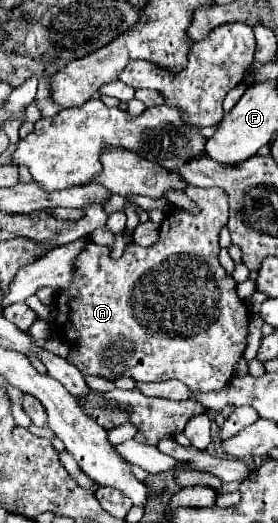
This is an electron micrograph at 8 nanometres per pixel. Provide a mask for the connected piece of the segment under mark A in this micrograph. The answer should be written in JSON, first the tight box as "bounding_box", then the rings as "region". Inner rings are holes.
{"bounding_box":[55,188,249,392],"region":[[[187,188],[187,196],[197,202],[199,206],[199,214],[191,214],[183,208],[175,208],[167,214],[167,218],[163,220],[161,224],[161,230],[159,230],[159,242],[149,246],[149,248],[141,248],[137,244],[129,244],[123,252],[123,256],[119,260],[111,260],[109,256],[109,248],[105,246],[97,246],[97,244],[91,244],[85,248],[85,252],[81,254],[81,258],[77,258],[75,266],[77,266],[77,276],[75,276],[75,282],[65,290],[65,292],[59,292],[57,294],[57,310],[59,310],[59,304],[63,314],[57,316],[55,320],[55,328],[69,340],[69,344],[73,344],[67,360],[71,364],[75,364],[83,374],[95,374],[95,376],[103,376],[107,380],[113,380],[117,376],[127,376],[127,378],[133,378],[137,382],[161,382],[161,380],[171,380],[171,378],[177,378],[181,382],[185,382],[189,388],[197,390],[197,392],[217,392],[221,390],[223,386],[229,384],[229,380],[233,378],[235,374],[235,368],[237,368],[237,362],[243,358],[245,350],[247,350],[247,326],[249,326],[249,308],[245,304],[243,298],[239,298],[237,294],[237,282],[233,280],[231,274],[227,274],[227,270],[219,264],[217,260],[217,254],[219,254],[219,230],[227,224],[227,214],[229,214],[229,204],[227,204],[227,194],[221,190],[221,188]]]}

